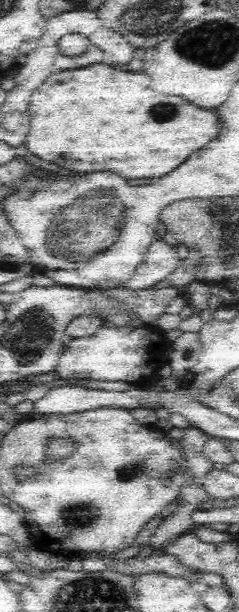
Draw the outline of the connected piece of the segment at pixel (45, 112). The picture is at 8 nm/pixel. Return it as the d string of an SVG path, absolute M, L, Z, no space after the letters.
M101 62L51 74L30 97L30 128L24 141L27 151L43 161L83 174L111 171L125 179L153 179L168 175L219 133L220 120L214 110L197 107L176 95L155 93L143 71L127 73L113 67Z

